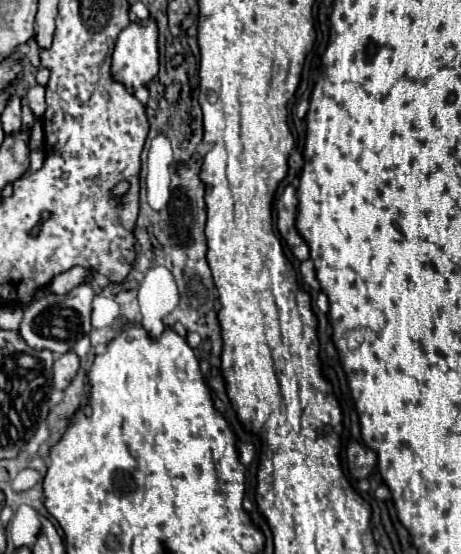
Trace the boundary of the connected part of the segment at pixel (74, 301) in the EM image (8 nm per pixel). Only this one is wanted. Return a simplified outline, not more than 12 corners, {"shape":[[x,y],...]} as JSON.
{"shape":[[87,282],[25,310],[19,334],[55,356],[91,332]]}

